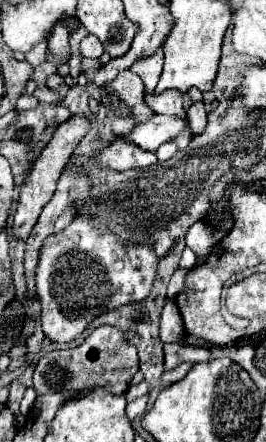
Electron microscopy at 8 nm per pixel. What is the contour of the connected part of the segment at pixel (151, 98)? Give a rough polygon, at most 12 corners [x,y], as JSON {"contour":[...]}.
{"contour":[[178,90],[146,94],[144,102],[154,114],[186,118]]}

